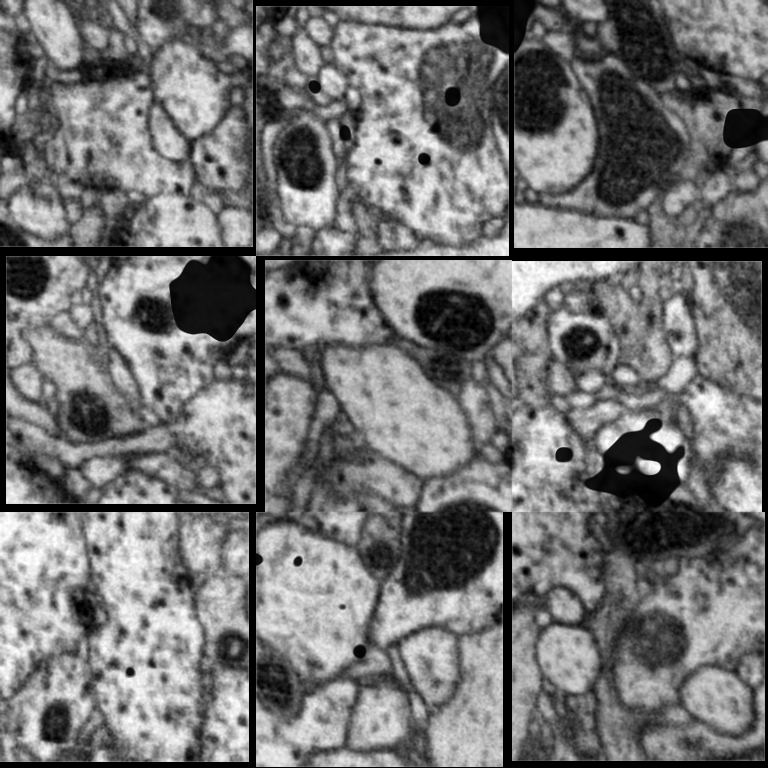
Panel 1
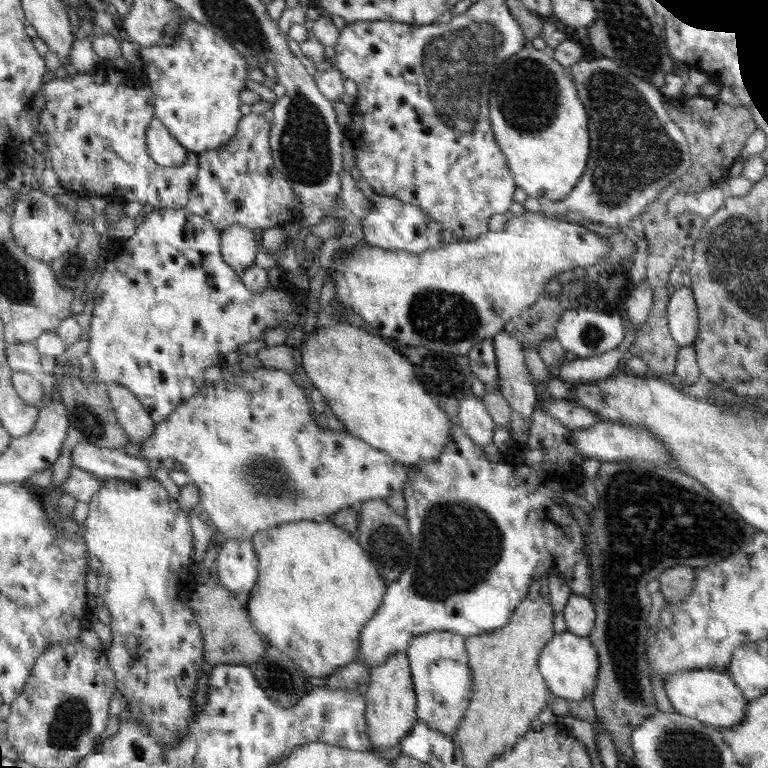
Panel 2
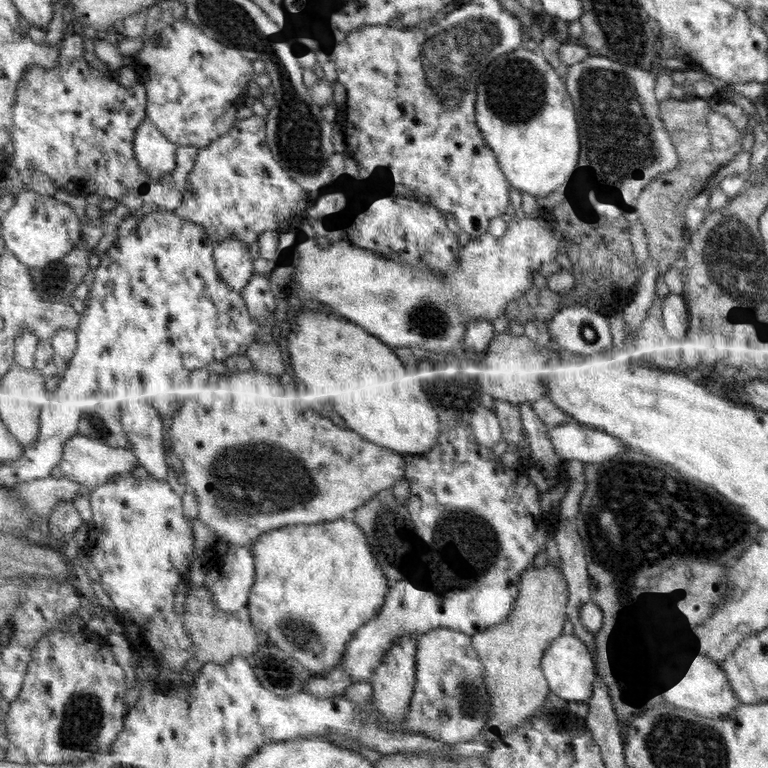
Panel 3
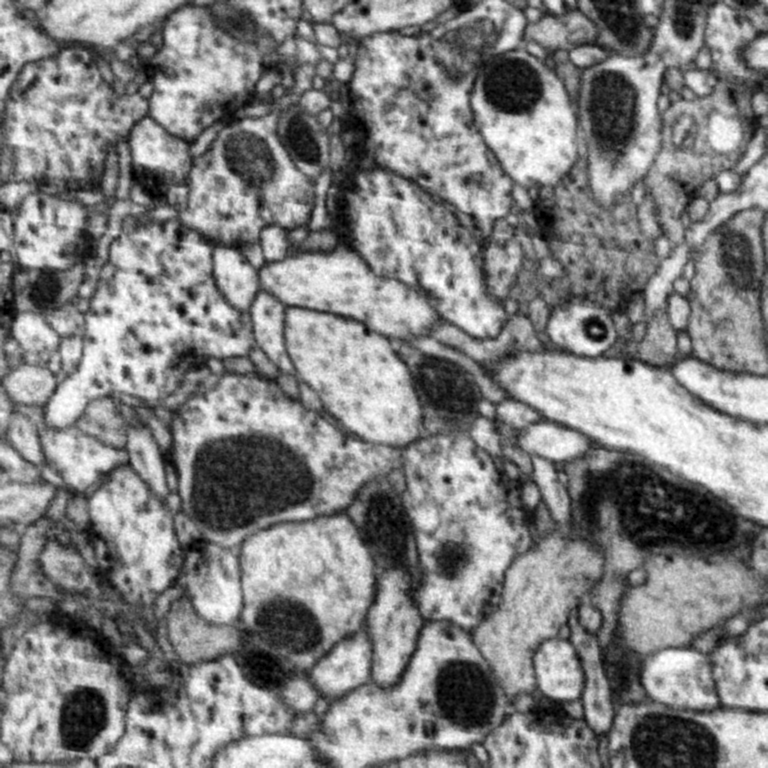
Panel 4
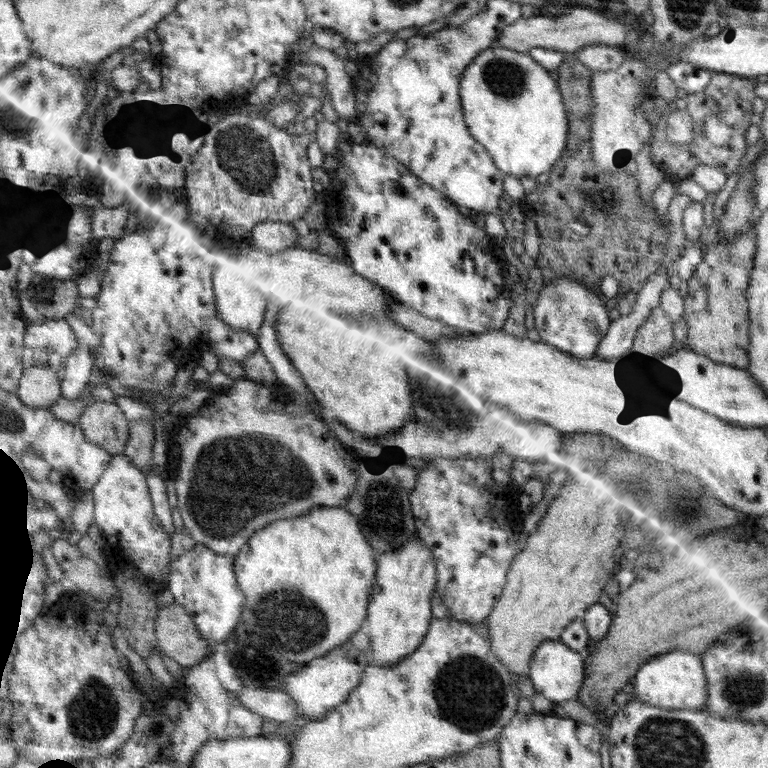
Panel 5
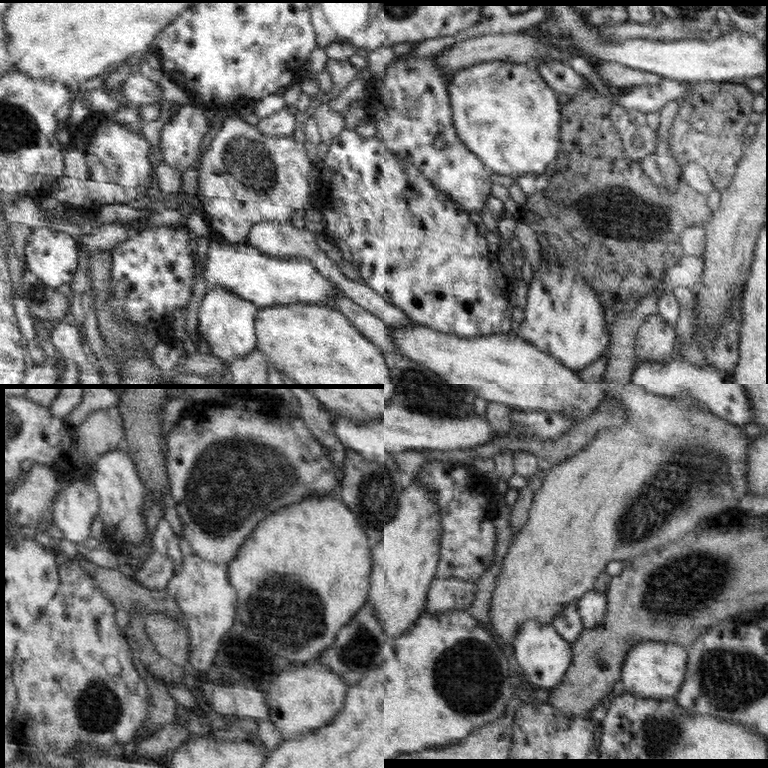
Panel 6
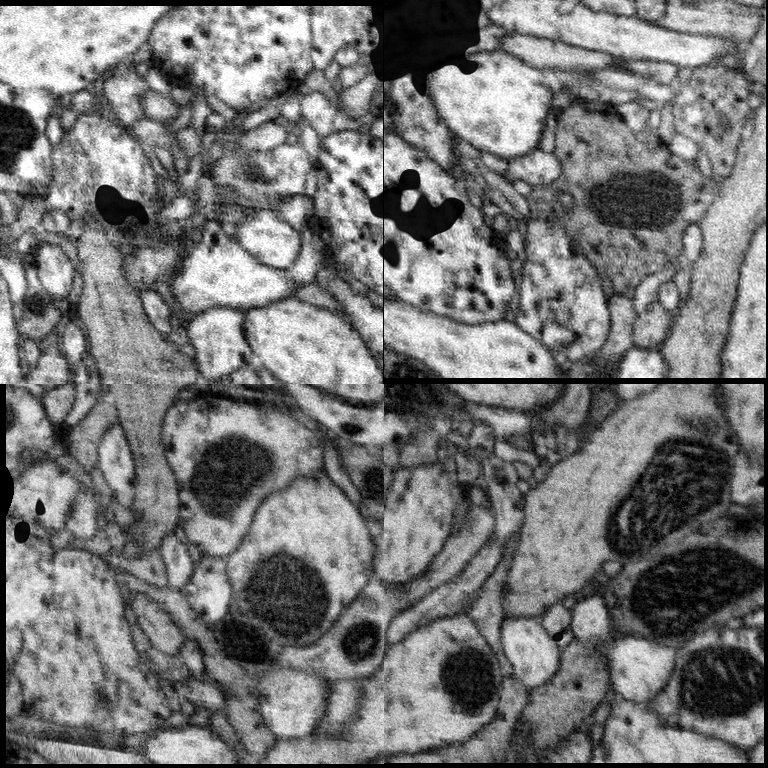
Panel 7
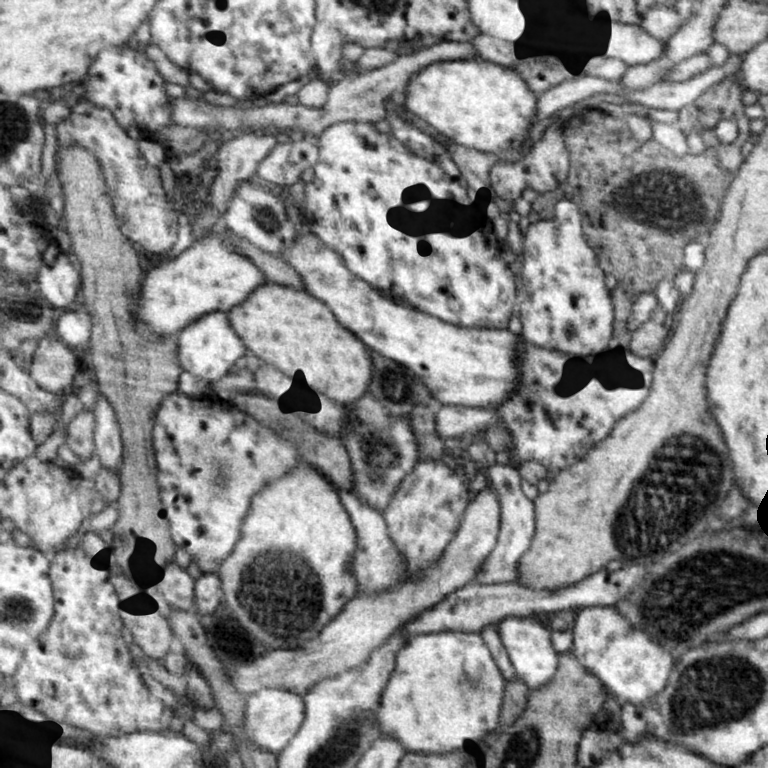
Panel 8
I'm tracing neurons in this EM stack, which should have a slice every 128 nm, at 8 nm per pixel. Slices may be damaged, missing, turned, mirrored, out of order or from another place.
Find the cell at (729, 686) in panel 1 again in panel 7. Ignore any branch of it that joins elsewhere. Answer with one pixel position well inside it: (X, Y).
(643, 669)

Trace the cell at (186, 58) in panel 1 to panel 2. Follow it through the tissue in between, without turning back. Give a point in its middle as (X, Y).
(197, 81)

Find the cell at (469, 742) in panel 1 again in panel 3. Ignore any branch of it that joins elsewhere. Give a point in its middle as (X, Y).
(513, 652)

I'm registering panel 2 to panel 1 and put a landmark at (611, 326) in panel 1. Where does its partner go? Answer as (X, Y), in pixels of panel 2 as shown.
(617, 321)

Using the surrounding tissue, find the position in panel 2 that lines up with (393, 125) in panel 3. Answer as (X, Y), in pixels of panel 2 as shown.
(398, 125)

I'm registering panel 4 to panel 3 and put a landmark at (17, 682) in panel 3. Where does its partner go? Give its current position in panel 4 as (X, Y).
(12, 682)

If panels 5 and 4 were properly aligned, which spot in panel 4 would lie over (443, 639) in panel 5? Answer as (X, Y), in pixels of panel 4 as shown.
(439, 636)

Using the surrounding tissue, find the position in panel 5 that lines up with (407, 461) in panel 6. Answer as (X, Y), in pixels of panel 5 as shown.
(411, 473)

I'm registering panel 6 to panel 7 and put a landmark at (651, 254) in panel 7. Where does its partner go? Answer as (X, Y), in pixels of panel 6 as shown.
(651, 267)

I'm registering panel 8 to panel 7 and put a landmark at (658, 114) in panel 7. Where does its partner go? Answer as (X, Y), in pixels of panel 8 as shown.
(661, 121)

